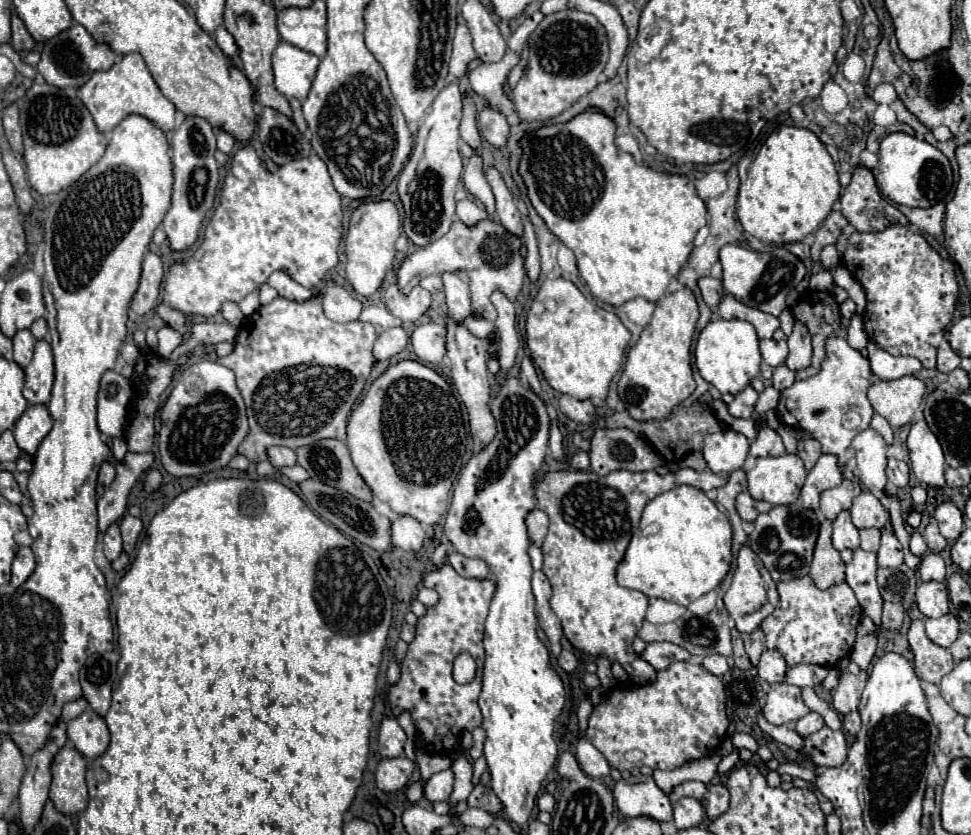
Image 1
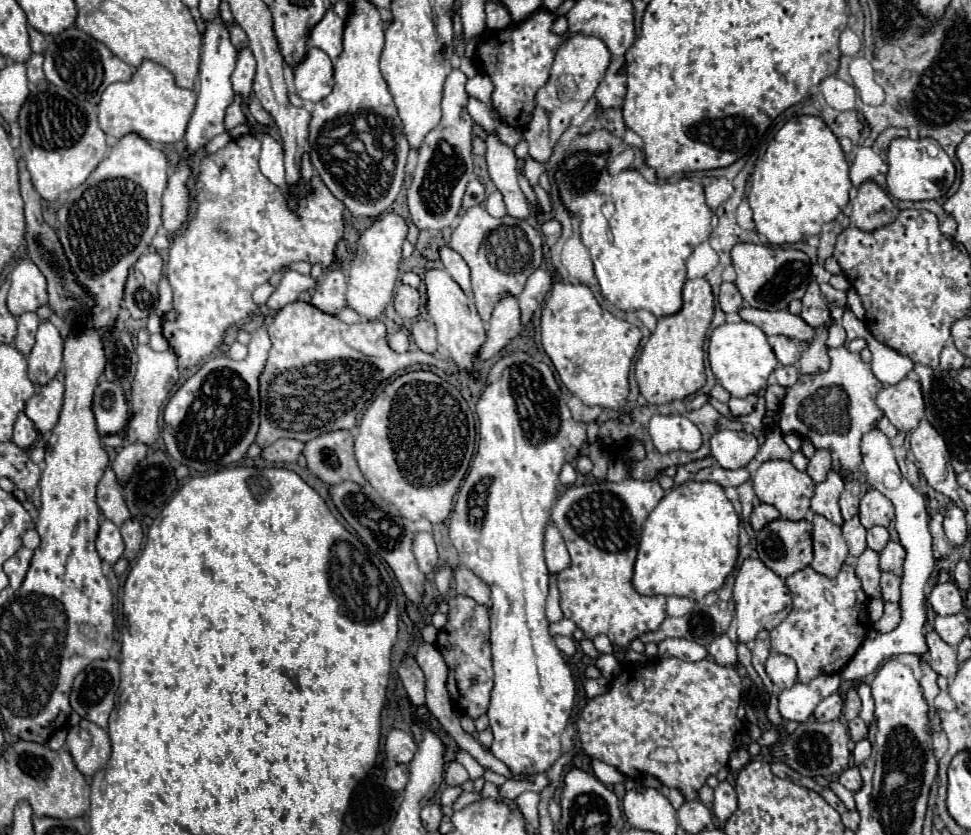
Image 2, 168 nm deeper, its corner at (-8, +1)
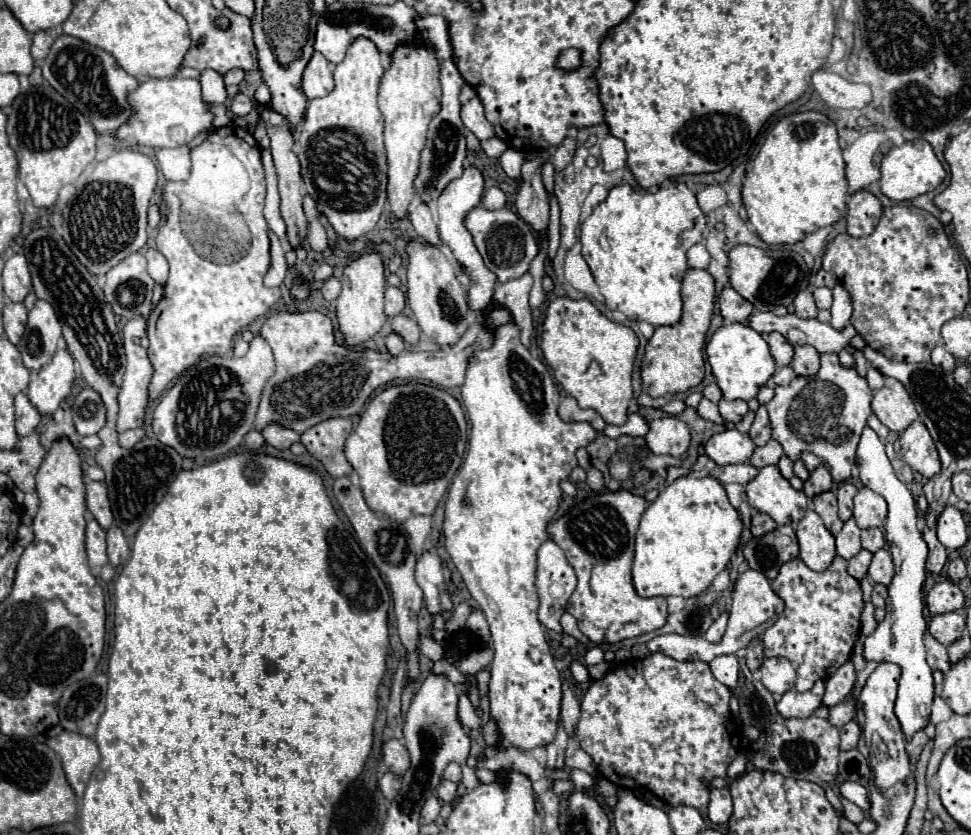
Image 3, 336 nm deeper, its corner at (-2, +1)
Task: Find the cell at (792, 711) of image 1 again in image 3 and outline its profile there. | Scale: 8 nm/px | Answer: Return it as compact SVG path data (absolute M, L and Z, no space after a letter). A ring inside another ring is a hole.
M817 680L815 686L807 692L789 690L777 702L777 712L783 718L809 718L821 706L823 692L825 692L825 682L823 680Z

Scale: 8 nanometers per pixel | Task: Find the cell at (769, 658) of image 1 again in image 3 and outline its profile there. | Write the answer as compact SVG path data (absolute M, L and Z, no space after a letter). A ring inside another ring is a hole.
M767 658L761 668L761 682L771 694L783 694L793 688L795 684L795 672L789 660L785 658Z

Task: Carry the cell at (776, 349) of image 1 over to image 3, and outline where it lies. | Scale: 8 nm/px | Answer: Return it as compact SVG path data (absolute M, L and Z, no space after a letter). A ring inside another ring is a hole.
M779 332L767 334L767 344L771 348L771 354L773 354L777 366L787 366L793 360L793 346Z

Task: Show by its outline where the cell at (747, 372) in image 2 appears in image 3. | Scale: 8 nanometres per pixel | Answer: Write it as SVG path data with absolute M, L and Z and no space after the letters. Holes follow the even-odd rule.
M725 324L713 332L711 340L705 346L711 372L723 392L725 400L751 400L757 396L759 388L773 376L775 360L769 352L767 342L759 332L747 324Z

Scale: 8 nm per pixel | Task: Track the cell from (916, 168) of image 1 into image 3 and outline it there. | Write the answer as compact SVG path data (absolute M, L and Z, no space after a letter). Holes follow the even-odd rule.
M923 139L908 141L903 146L893 146L881 162L881 192L895 200L895 202L903 202L903 200L913 200L921 194L933 192L943 180L945 180L945 168L939 162L939 158L935 156L931 144Z

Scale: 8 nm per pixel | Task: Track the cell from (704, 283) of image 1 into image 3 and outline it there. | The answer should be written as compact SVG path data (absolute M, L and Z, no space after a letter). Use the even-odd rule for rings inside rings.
M725 286L723 292L719 294L719 310L727 322L743 322L745 324L749 314L753 312L753 306L741 294L737 294L731 286Z

